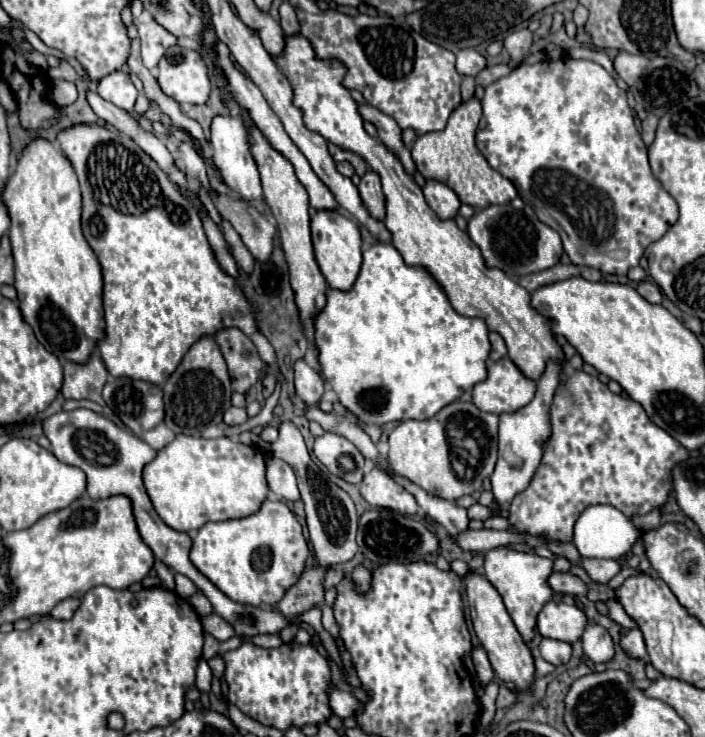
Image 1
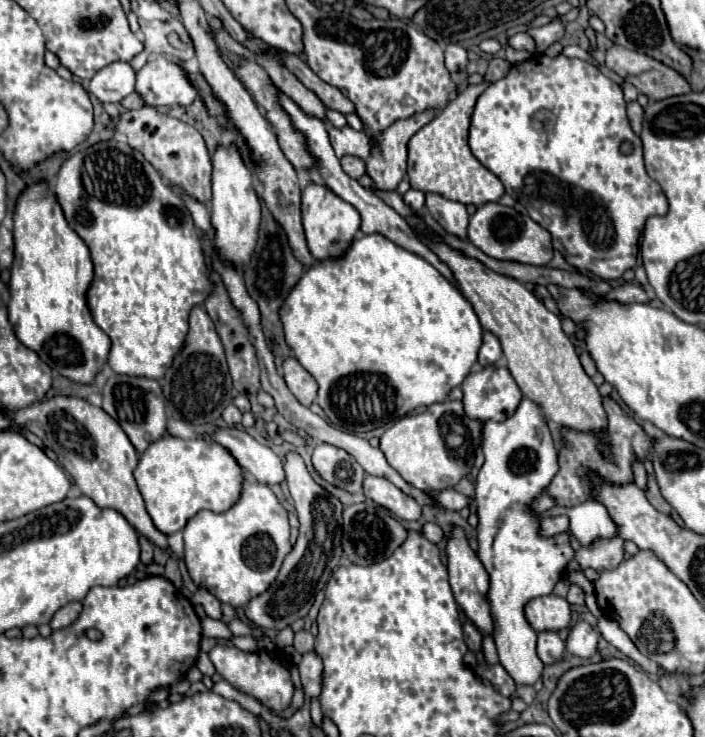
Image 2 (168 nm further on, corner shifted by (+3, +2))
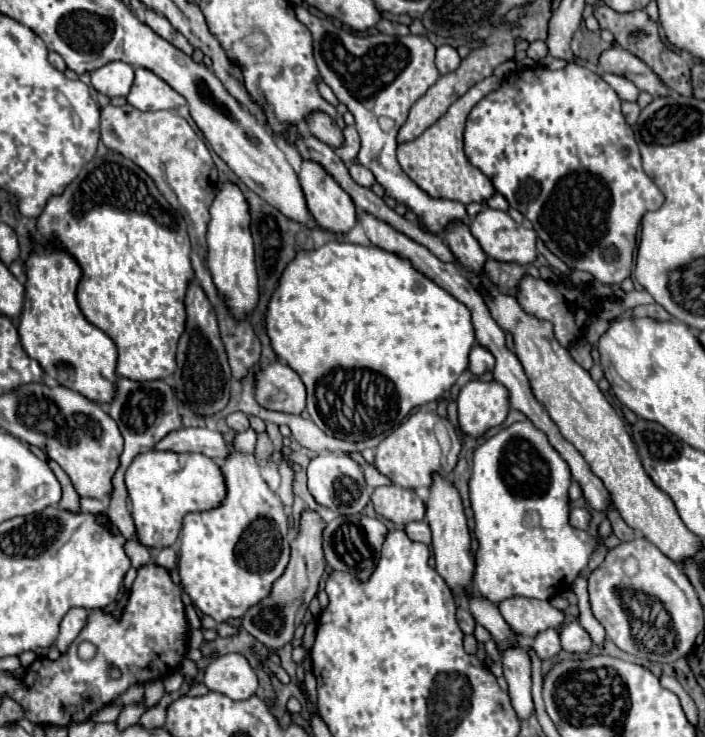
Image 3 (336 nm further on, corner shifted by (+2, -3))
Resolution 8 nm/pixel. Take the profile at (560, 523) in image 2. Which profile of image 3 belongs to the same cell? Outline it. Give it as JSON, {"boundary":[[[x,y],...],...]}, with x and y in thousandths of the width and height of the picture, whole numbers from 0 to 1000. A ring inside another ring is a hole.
{"boundary":[[[811,691],[809,696],[809,712],[817,718],[834,718],[837,704],[840,704],[840,696],[834,691]]]}

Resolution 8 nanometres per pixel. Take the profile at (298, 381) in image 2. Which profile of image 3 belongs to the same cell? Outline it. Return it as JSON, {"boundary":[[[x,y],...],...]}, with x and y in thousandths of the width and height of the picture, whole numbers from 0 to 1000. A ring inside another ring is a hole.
{"boundary":[[[389,490],[363,506],[360,539],[369,552],[383,558],[426,563],[434,555],[431,520],[400,490]]]}

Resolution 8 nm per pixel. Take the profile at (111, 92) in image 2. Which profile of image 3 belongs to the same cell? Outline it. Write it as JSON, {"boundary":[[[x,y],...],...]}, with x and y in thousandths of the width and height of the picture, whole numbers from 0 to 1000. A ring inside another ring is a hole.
{"boundary":[[[159,83],[130,96],[128,104],[130,104],[130,115],[136,123],[153,132],[167,132],[167,129],[182,129],[187,110],[190,110],[190,94],[182,85]]]}

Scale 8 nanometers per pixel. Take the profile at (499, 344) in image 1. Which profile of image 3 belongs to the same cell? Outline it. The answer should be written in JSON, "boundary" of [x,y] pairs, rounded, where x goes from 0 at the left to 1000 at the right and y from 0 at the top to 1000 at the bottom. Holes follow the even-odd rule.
{"boundary":[[[672,468],[667,476],[667,490],[664,490],[664,501],[670,503],[670,509],[681,512],[689,503],[701,501],[701,484],[695,476],[689,476],[684,468]]]}

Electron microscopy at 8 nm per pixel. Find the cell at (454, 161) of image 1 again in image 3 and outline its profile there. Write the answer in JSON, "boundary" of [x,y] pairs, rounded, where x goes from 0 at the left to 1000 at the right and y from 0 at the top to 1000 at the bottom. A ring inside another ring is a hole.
{"boundary":[[[689,104],[687,110],[681,110],[678,115],[667,118],[647,140],[638,142],[638,148],[613,170],[607,172],[596,186],[579,191],[579,194],[567,194],[565,197],[565,221],[573,229],[573,235],[596,254],[601,256],[610,267],[618,270],[641,270],[641,273],[652,273],[658,278],[664,275],[687,275],[692,267],[701,265],[701,254],[695,248],[695,243],[675,229],[672,224],[667,224],[667,218],[658,210],[658,167],[664,153],[670,151],[670,145],[695,123],[704,123],[709,118],[709,107],[706,104]]]}

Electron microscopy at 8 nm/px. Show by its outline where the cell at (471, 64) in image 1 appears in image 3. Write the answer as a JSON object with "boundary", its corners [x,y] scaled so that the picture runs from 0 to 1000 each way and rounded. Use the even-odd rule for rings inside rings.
{"boundary":[[[627,61],[627,64],[621,64],[618,66],[618,94],[630,102],[630,99],[638,99],[638,96],[644,96],[650,88],[652,88],[652,77],[650,77],[650,72],[647,72],[647,66],[644,64],[638,64],[638,61]]]}

